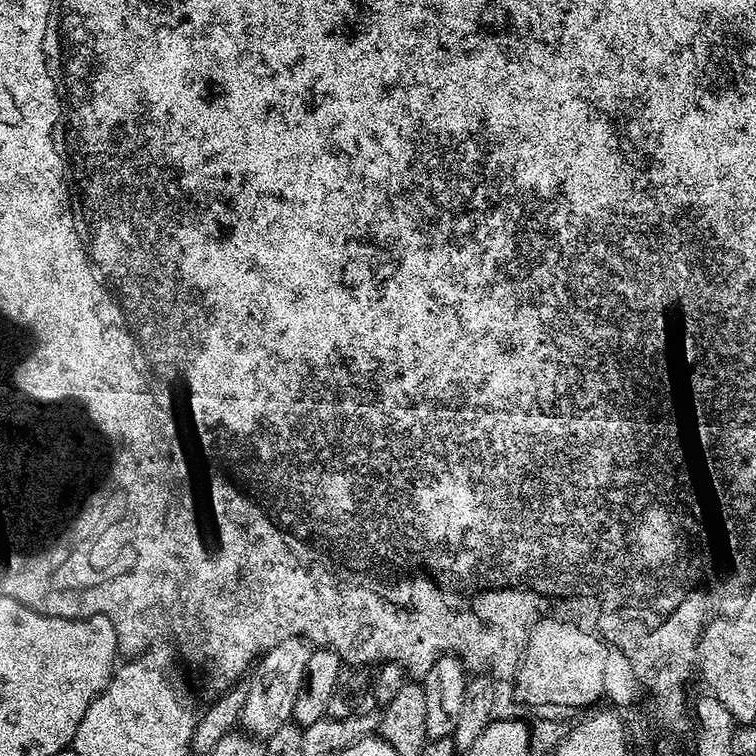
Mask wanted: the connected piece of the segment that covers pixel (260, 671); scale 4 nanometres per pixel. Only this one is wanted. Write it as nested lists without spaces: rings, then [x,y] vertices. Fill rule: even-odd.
[[[291,636],[278,642],[278,646],[265,652],[256,661],[250,672],[252,681],[247,681],[246,684],[248,689],[246,706],[242,706],[240,715],[243,731],[257,738],[267,738],[283,724],[292,720],[294,698],[298,698],[298,690],[306,674],[306,662],[312,651],[307,640],[299,636]]]

